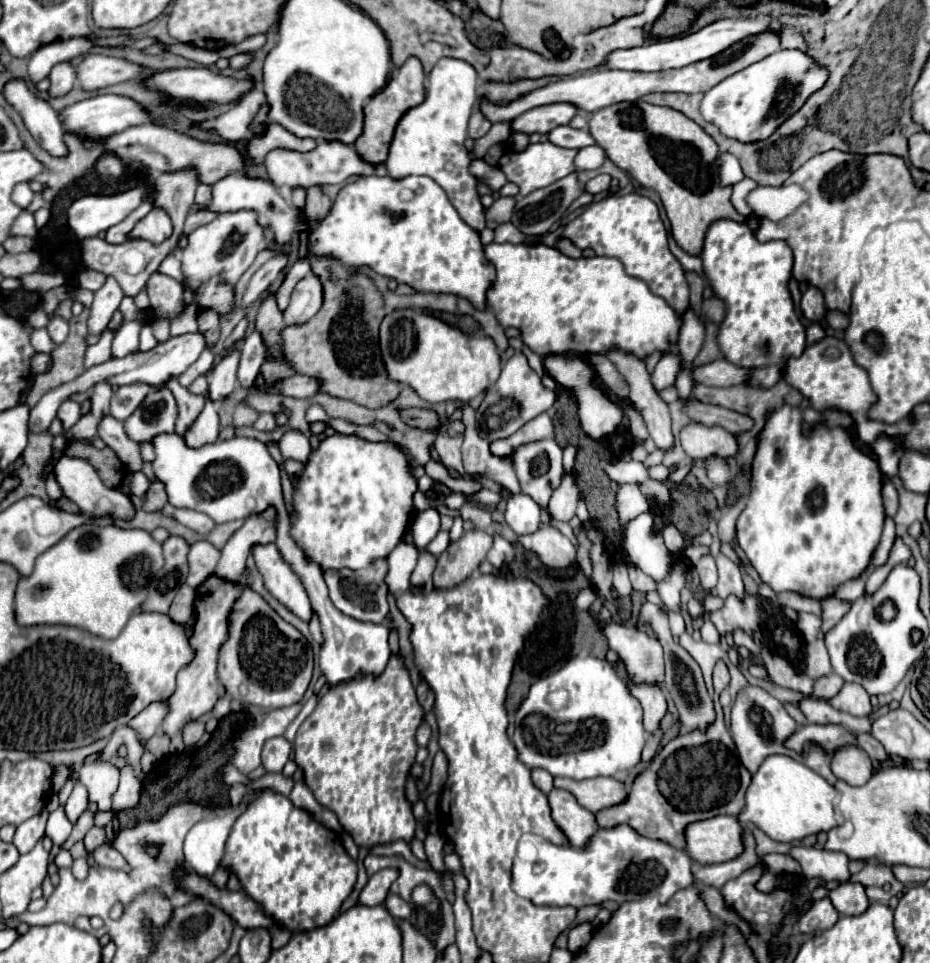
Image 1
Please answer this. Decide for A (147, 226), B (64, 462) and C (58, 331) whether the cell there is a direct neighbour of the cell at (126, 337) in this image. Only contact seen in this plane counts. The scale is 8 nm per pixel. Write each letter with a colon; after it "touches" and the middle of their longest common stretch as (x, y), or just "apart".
A: apart
B: apart
C: apart

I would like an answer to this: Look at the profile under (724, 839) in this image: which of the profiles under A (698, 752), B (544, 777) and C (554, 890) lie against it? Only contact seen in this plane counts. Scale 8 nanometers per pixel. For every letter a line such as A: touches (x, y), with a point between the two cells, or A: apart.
A: touches (704, 819)
B: apart
C: touches (690, 855)

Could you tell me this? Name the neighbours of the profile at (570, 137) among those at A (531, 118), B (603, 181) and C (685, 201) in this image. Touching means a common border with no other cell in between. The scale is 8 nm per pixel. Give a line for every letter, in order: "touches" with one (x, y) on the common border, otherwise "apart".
A: touches (557, 127)
B: apart
C: touches (592, 136)

